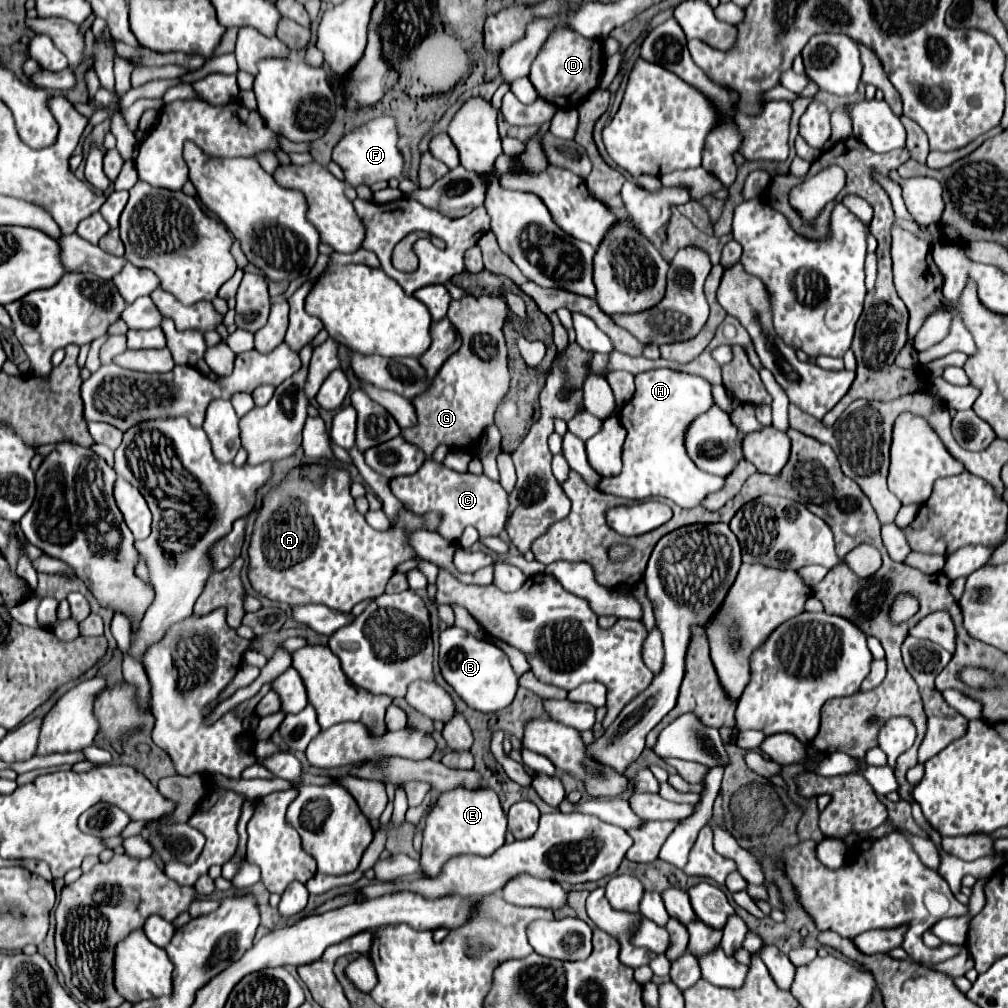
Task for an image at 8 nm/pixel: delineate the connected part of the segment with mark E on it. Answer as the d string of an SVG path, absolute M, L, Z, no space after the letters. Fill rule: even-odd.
M456 788L452 792L444 792L426 818L422 842L424 872L428 876L438 876L450 858L464 854L488 856L496 852L500 846L504 846L504 842L506 842L506 814L494 790L482 788L480 792L468 792L466 788Z

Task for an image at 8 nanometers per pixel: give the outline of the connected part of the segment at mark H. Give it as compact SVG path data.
M648 370L638 374L636 392L620 410L620 422L628 432L622 456L624 468L618 476L601 480L598 490L638 501L666 497L686 510L702 506L708 494L724 488L726 478L700 470L688 456L684 440L692 420L712 406L712 384L698 374L674 370Z

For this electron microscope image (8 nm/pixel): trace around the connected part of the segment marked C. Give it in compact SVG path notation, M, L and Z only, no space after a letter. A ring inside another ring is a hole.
M434 460L424 462L424 466L410 474L390 480L392 494L406 504L414 514L424 512L440 512L444 516L440 536L456 542L466 526L474 526L480 536L498 536L504 530L504 524L508 520L508 492L490 478L476 476L476 474L458 474L446 468L444 464L438 464Z

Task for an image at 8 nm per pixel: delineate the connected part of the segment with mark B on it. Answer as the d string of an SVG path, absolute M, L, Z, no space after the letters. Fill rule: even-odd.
M450 626L440 634L440 670L444 680L460 694L460 698L478 712L504 710L512 704L518 690L520 676L512 670L506 652L458 626Z

